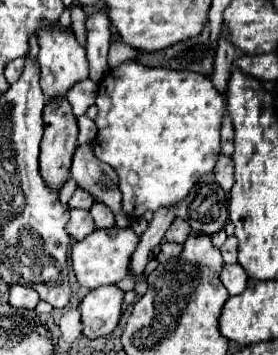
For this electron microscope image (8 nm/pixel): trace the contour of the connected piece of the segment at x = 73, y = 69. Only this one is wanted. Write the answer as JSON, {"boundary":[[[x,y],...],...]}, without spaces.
{"boundary":[[[46,27],[38,33],[38,43],[40,43],[40,55],[38,55],[38,65],[40,65],[40,87],[44,91],[44,97],[58,99],[64,97],[76,83],[88,79],[88,61],[86,61],[86,51],[76,43],[74,33],[70,27],[60,29],[60,27]]]}

